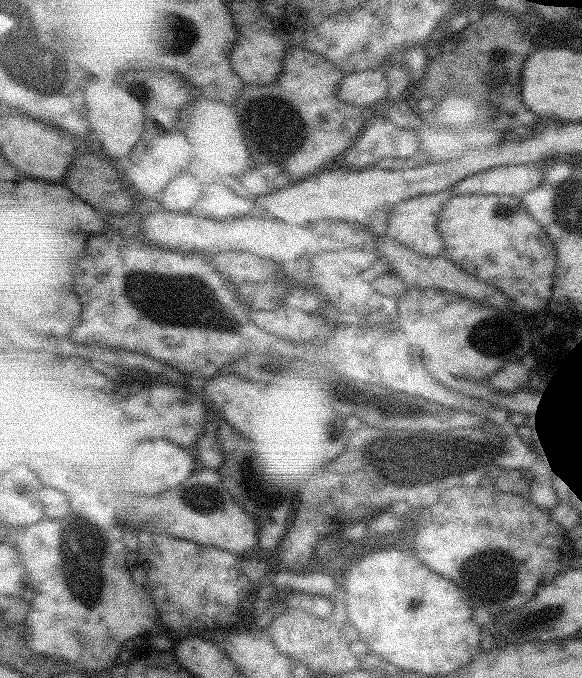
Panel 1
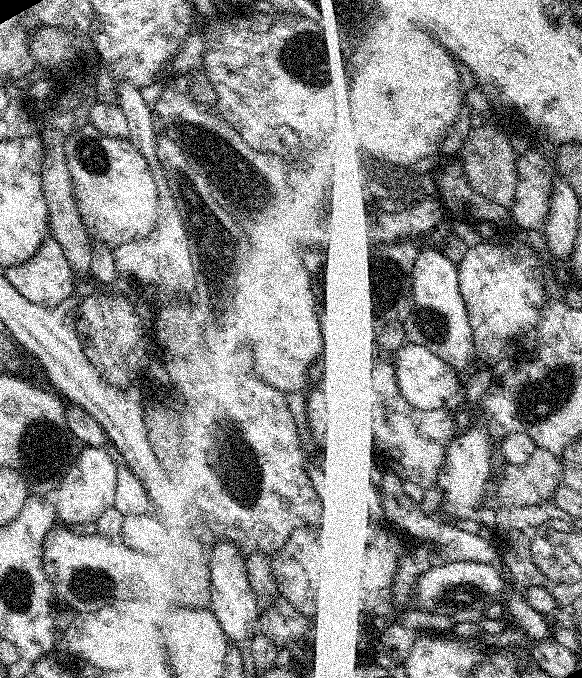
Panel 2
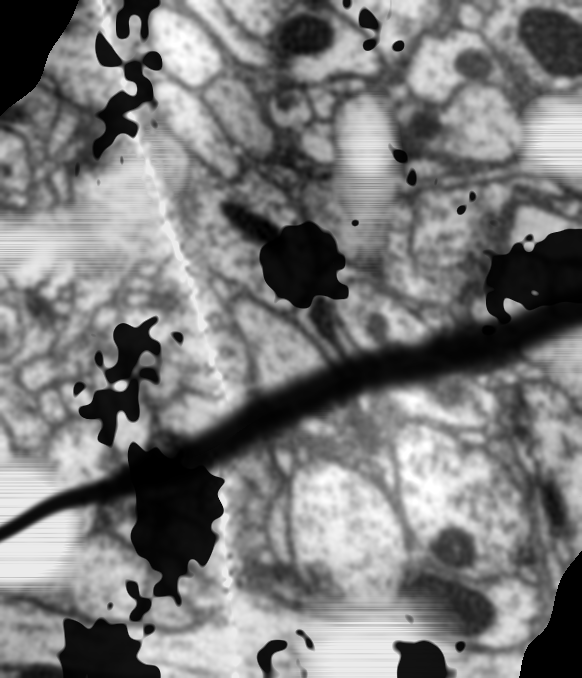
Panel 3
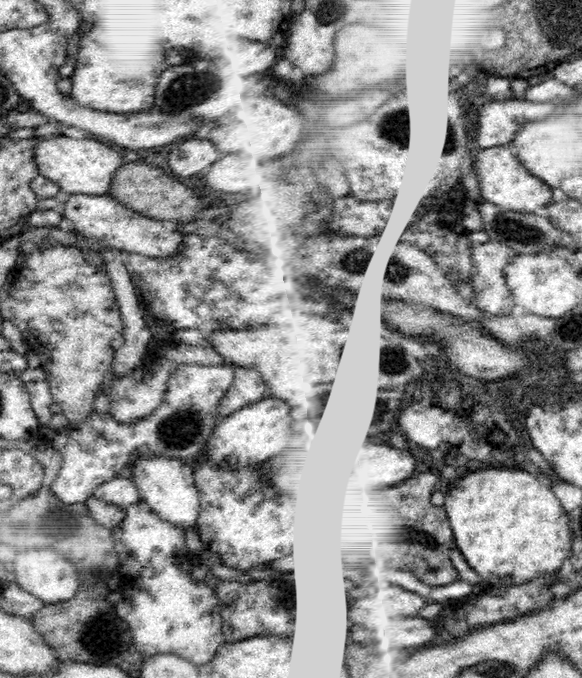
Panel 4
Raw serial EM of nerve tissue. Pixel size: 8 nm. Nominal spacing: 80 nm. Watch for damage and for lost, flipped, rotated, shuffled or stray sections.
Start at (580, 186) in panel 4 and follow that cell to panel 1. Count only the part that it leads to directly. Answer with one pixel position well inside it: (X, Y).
(494, 237)

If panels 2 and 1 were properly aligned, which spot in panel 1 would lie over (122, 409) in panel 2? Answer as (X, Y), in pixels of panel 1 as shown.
(292, 244)

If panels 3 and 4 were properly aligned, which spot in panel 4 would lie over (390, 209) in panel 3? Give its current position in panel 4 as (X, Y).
(319, 170)

